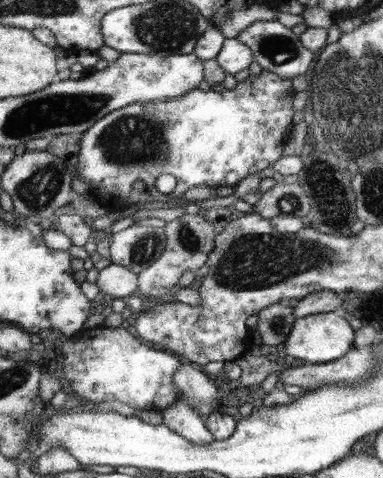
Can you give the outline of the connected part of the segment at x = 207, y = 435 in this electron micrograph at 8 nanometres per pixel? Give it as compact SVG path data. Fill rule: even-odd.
M177 401L162 411L163 423L196 445L214 443L214 436L208 430L205 420L190 405Z

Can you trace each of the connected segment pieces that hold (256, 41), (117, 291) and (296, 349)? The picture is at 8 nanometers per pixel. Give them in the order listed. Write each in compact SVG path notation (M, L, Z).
M277 21L254 22L235 38L252 49L254 62L258 62L264 70L277 73L278 76L286 79L292 79L300 74L304 75L310 68L310 62L314 60L314 53L302 44L299 36Z
M110 263L98 271L95 284L104 294L124 299L137 292L138 279L136 272L119 264Z
M335 311L308 315L296 319L286 340L286 354L300 358L305 364L324 364L340 359L353 348L355 329L343 316Z

